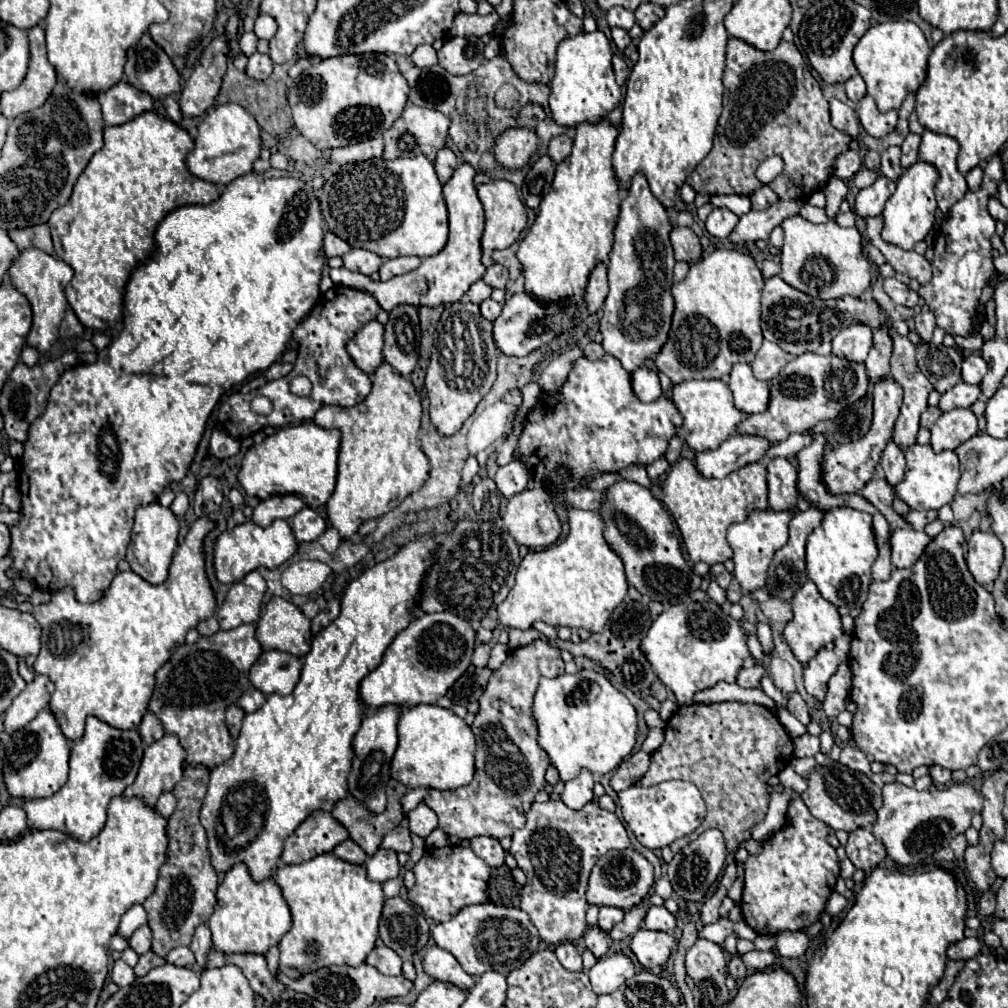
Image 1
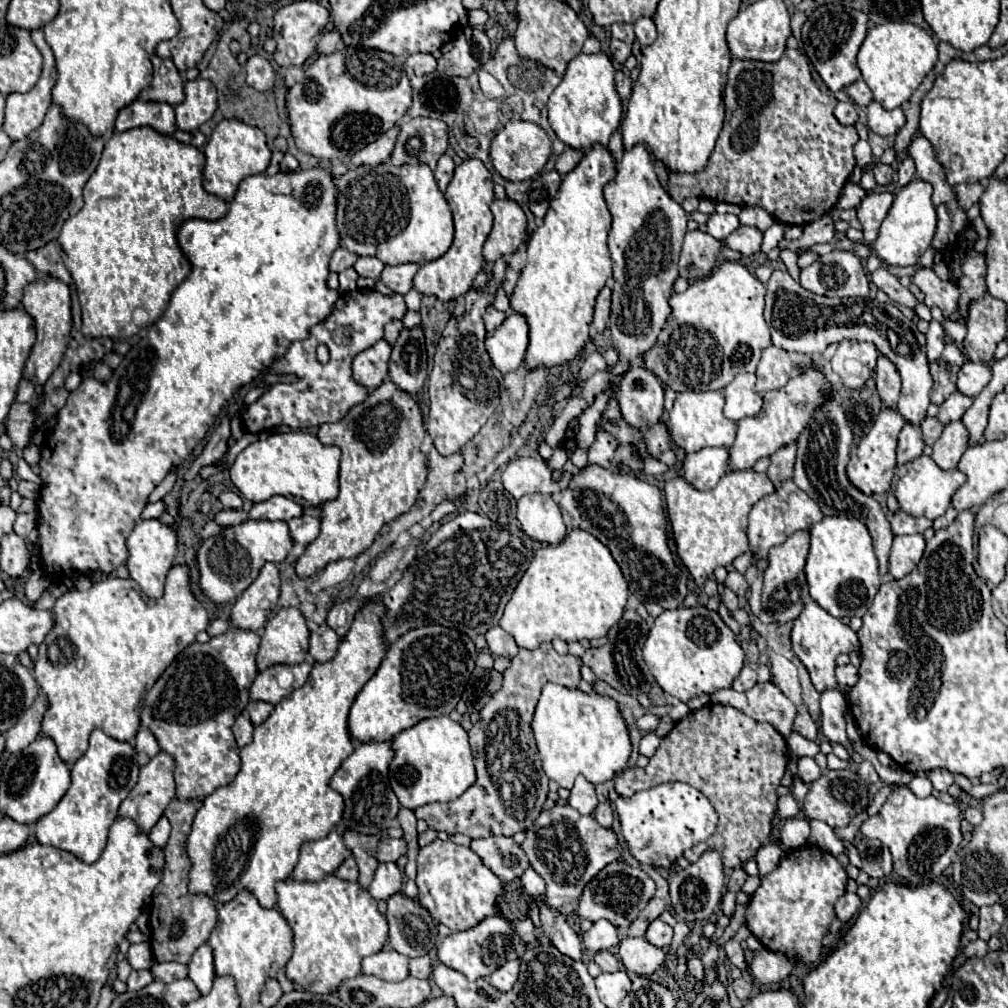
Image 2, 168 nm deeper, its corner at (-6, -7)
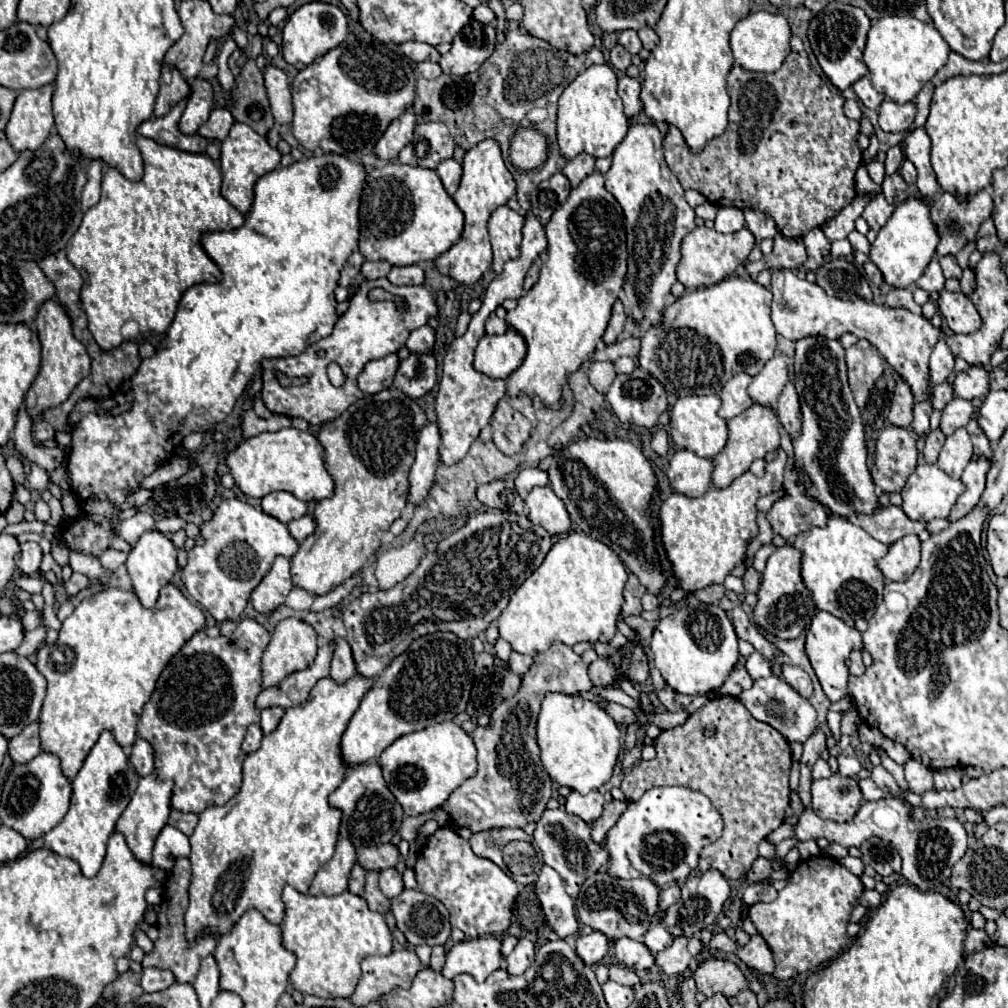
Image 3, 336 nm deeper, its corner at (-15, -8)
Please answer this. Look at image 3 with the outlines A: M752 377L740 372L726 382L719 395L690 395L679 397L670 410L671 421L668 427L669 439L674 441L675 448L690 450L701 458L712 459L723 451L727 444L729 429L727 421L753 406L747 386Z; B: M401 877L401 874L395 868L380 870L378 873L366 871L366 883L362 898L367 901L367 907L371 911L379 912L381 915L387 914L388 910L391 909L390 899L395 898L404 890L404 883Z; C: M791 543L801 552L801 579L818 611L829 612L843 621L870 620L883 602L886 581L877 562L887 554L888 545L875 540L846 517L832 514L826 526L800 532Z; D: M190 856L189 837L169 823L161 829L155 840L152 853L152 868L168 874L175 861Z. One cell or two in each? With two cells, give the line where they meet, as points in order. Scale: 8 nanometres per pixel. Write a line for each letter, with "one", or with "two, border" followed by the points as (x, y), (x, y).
A: two, border (718, 395), (720, 405), (717, 414), (726, 421)
B: two, border (378, 873), (377, 885), (380, 891), (389, 899)
C: one
D: one

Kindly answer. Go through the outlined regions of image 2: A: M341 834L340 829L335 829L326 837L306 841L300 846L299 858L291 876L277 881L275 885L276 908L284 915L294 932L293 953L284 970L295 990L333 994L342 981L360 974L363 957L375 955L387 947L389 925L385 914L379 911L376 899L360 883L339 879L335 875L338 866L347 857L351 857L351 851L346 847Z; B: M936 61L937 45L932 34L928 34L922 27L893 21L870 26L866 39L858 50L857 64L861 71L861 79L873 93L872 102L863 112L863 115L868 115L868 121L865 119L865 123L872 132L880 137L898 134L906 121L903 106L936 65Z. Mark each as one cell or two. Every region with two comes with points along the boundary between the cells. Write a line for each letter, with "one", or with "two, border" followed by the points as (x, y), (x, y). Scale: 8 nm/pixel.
A: two, border (334, 873), (326, 874), (319, 880), (298, 880), (290, 876)
B: two, border (873, 100), (876, 100), (888, 110), (894, 107), (901, 108)

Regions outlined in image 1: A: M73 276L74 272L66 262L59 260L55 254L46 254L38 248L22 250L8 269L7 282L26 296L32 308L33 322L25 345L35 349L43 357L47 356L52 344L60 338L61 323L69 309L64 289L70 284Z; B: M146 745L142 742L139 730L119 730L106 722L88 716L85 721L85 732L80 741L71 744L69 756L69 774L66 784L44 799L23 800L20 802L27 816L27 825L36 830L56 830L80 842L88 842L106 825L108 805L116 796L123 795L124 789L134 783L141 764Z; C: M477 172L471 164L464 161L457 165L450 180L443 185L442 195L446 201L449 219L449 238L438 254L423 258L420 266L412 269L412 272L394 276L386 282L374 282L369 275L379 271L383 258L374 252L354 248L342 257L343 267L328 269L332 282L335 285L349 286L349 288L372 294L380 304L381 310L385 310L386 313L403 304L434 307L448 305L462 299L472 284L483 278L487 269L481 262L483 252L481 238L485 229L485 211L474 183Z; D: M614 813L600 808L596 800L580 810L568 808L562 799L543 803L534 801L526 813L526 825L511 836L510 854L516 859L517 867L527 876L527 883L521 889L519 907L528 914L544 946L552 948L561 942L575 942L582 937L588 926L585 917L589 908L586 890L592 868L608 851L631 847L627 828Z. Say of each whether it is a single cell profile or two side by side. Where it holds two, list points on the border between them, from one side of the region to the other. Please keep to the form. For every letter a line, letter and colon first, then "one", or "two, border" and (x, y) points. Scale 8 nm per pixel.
A: one
B: one
C: two, border (343, 267), (345, 266), (353, 271), (359, 271), (368, 275)
D: one

